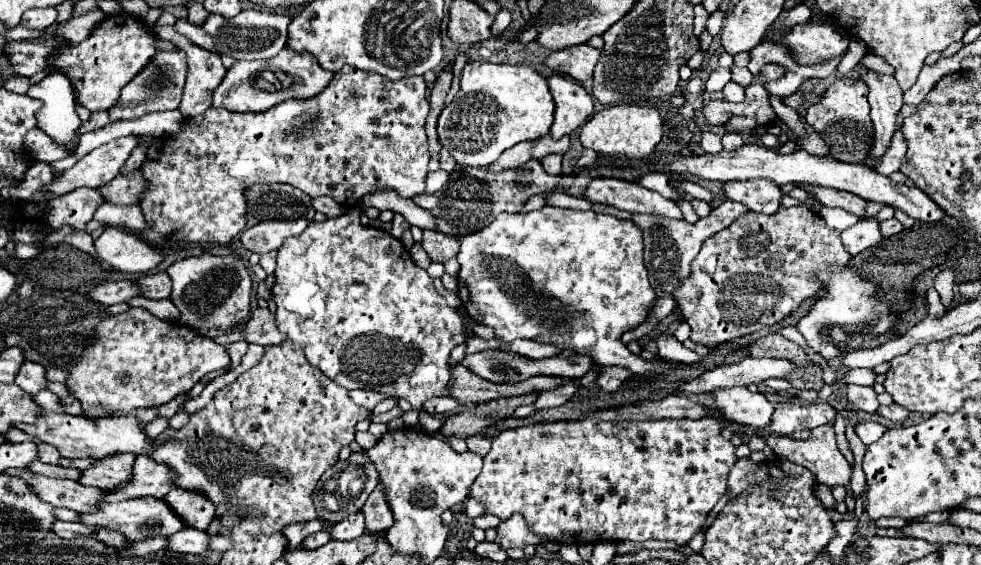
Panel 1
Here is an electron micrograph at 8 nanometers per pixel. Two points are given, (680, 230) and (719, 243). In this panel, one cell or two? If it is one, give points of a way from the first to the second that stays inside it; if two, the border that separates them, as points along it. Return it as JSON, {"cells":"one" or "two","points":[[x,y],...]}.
{"cells":"two","points":[[689,275],[691,274],[692,260],[700,252],[702,242],[706,238],[717,234],[720,230],[731,226],[735,219],[738,219],[745,213]]}

